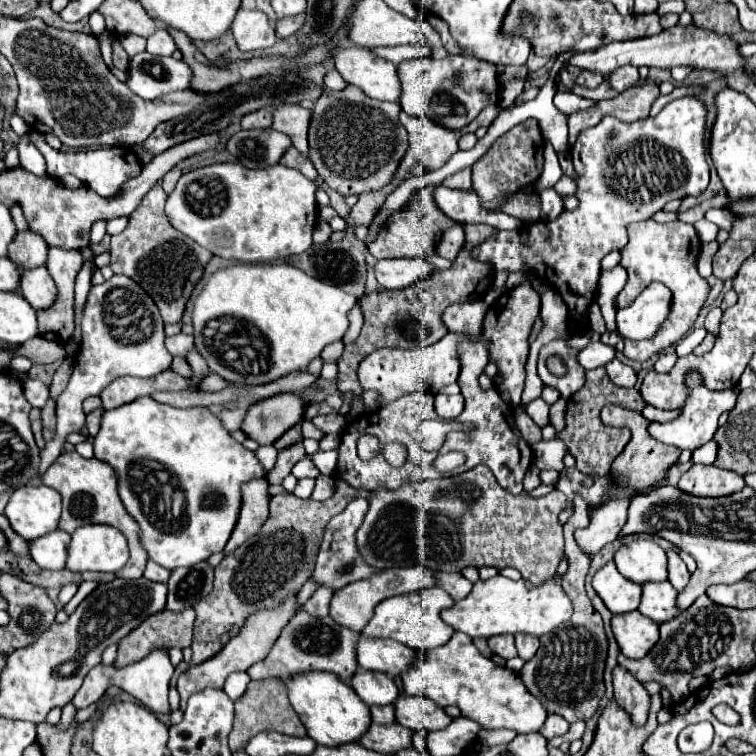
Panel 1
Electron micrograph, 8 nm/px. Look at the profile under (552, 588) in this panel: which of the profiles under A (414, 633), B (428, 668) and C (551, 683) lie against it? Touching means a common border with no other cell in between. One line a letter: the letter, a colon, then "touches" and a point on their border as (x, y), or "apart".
A: touches (443, 620)
B: touches (464, 633)
C: touches (571, 612)

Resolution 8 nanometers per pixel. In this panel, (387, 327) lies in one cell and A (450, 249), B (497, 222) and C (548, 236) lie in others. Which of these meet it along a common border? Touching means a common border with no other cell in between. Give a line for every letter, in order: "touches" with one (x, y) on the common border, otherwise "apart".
A: touches (461, 244)
B: touches (481, 223)
C: touches (480, 261)

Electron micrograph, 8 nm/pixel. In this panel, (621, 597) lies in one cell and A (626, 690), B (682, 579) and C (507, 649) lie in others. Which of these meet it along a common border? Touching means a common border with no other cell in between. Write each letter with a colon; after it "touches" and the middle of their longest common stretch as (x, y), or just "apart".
A: apart
B: apart
C: apart

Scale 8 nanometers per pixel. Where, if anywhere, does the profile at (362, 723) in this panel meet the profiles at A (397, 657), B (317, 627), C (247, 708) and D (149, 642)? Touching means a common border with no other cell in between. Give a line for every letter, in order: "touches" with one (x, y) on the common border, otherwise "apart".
A: apart
B: touches (316, 670)
C: touches (291, 705)
D: apart

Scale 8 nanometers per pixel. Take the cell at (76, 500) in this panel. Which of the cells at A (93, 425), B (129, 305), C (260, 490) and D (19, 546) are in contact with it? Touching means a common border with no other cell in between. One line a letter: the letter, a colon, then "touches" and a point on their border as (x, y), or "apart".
A: apart
B: touches (50, 465)
C: apart
D: apart

